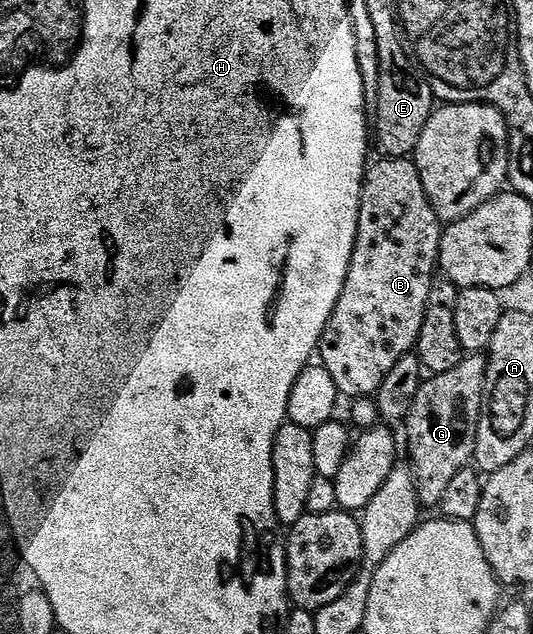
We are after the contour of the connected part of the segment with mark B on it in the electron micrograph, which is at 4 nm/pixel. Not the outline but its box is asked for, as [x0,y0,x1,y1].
[317,160,441,400]

